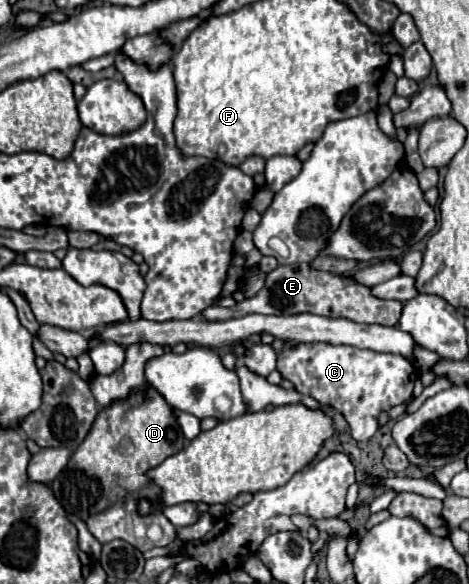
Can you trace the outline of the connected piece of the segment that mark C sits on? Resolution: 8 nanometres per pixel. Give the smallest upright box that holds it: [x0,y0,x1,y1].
[277,340,417,440]

